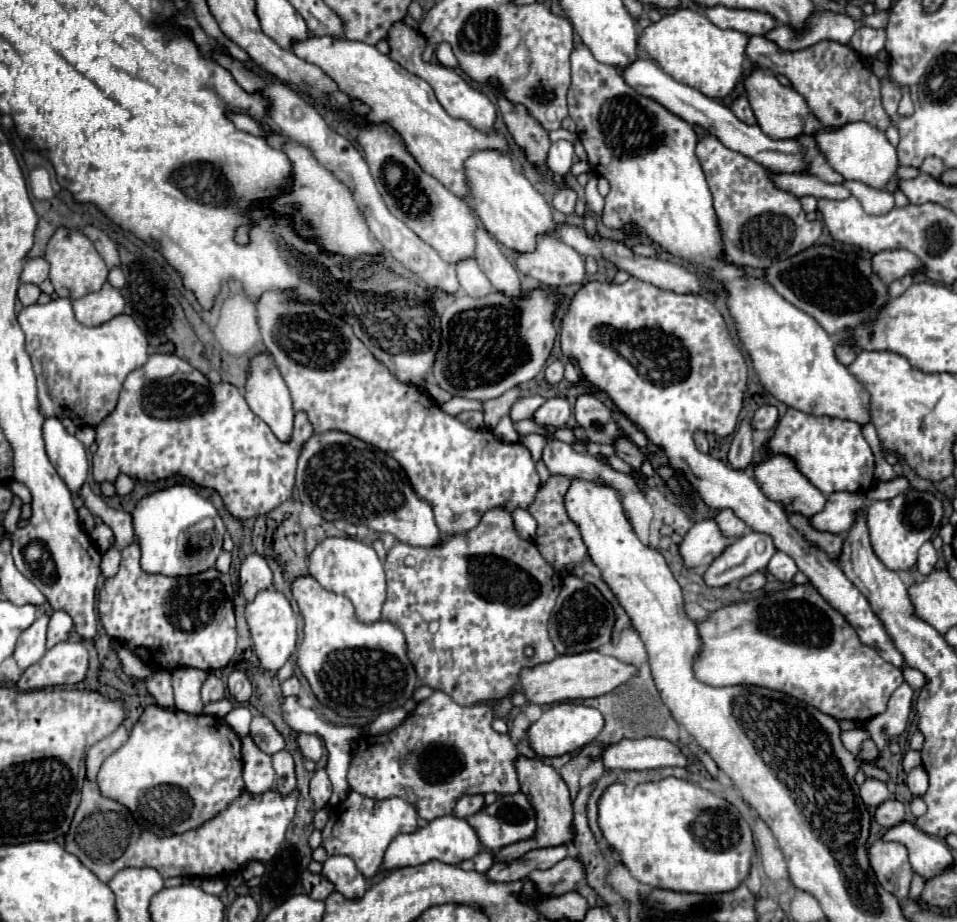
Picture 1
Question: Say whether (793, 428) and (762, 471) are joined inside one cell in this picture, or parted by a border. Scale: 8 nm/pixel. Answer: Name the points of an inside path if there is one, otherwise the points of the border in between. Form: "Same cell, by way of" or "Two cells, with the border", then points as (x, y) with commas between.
Two cells, with the border (769, 456), (787, 455), (791, 457), (796, 467), (799, 468), (800, 473), (807, 477), (808, 481), (816, 489), (819, 489), (827, 496)

